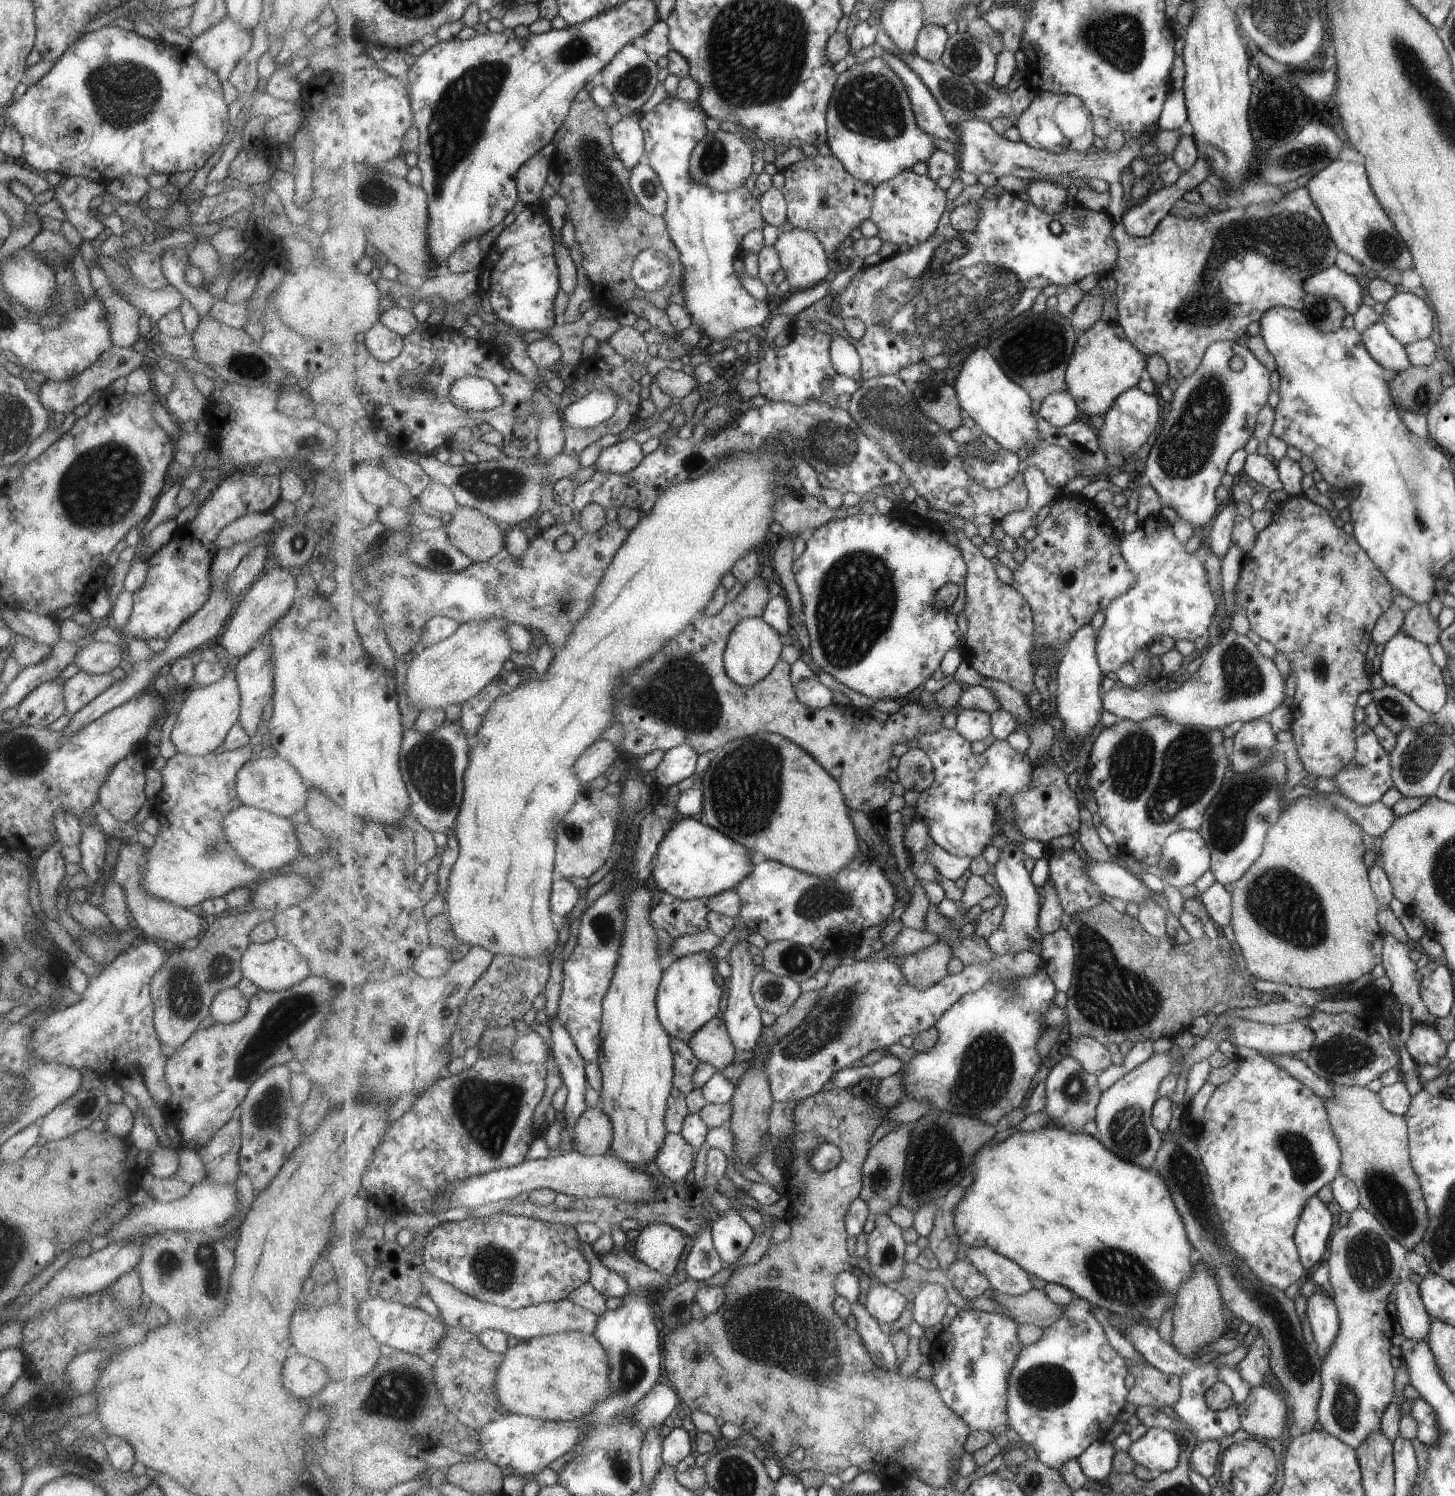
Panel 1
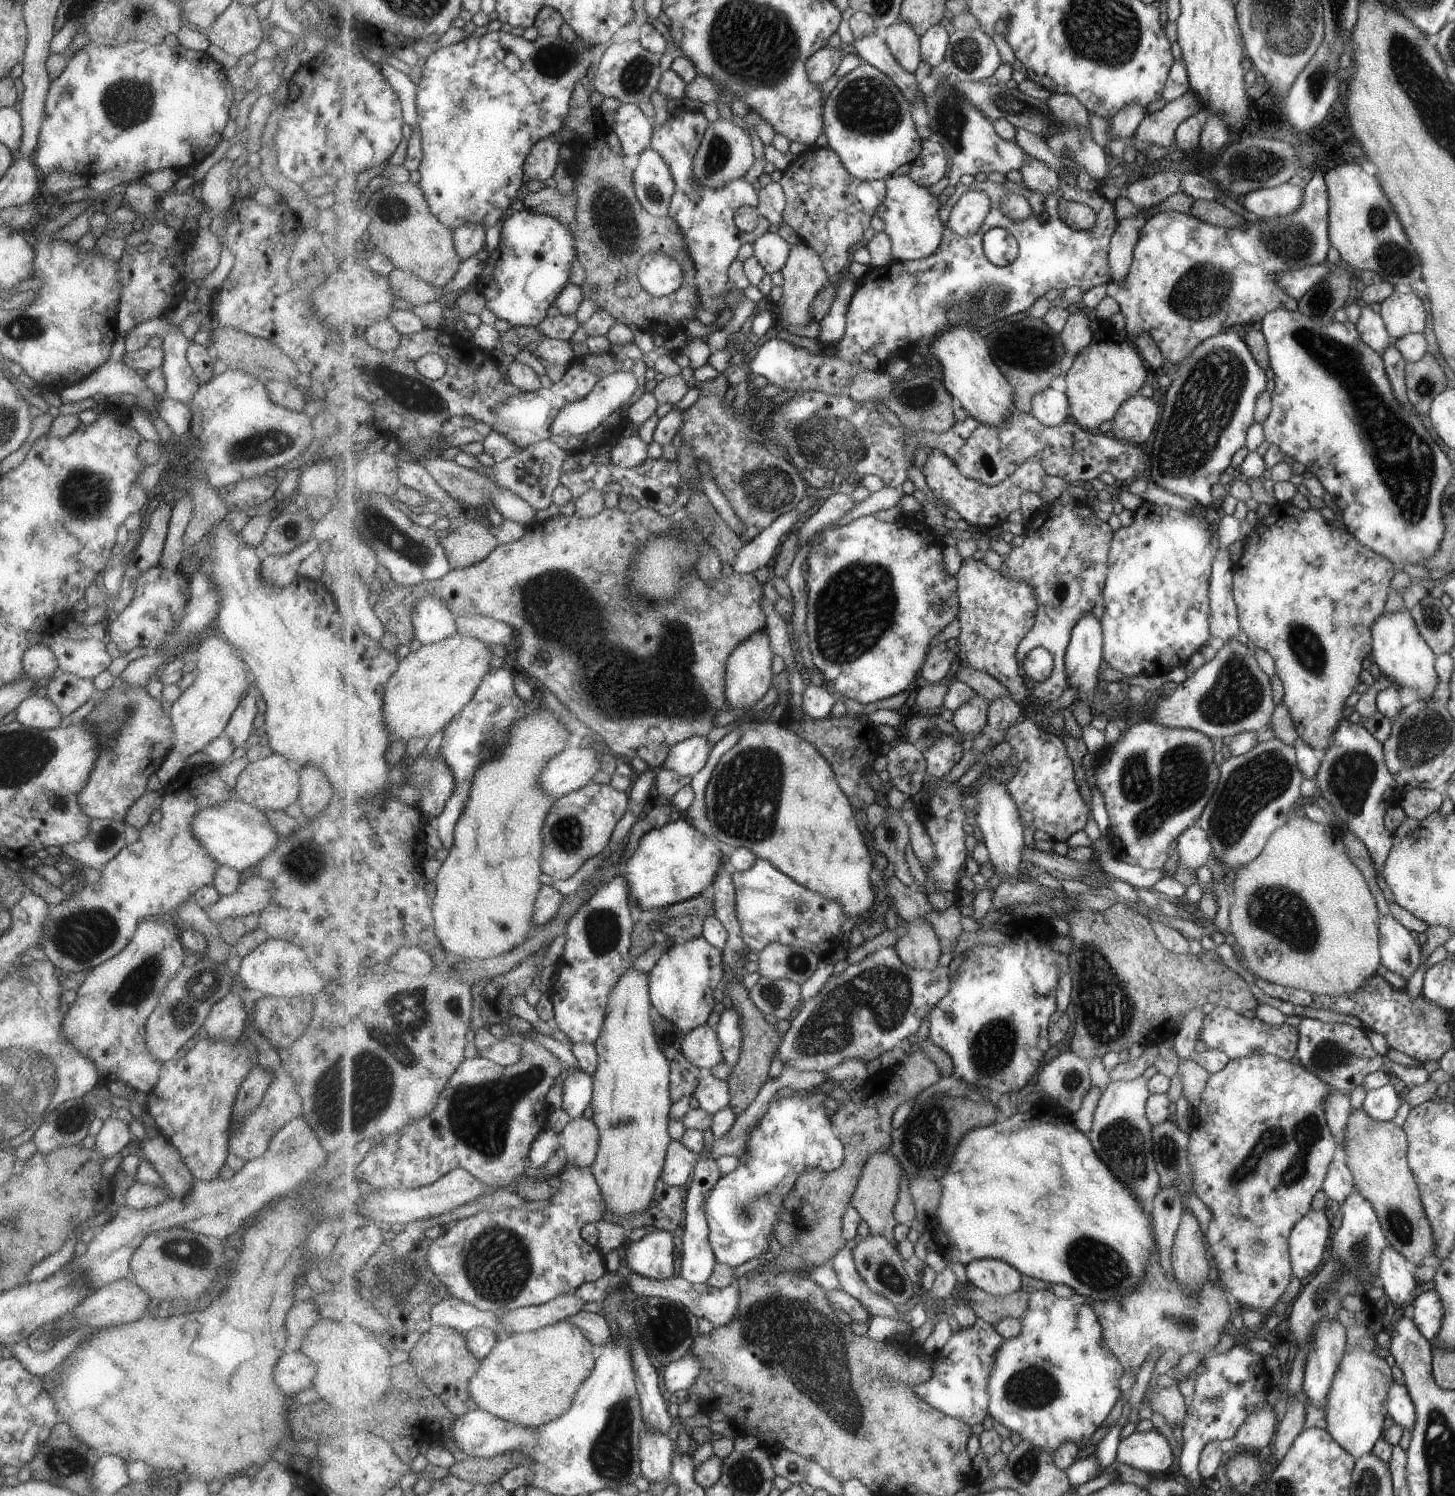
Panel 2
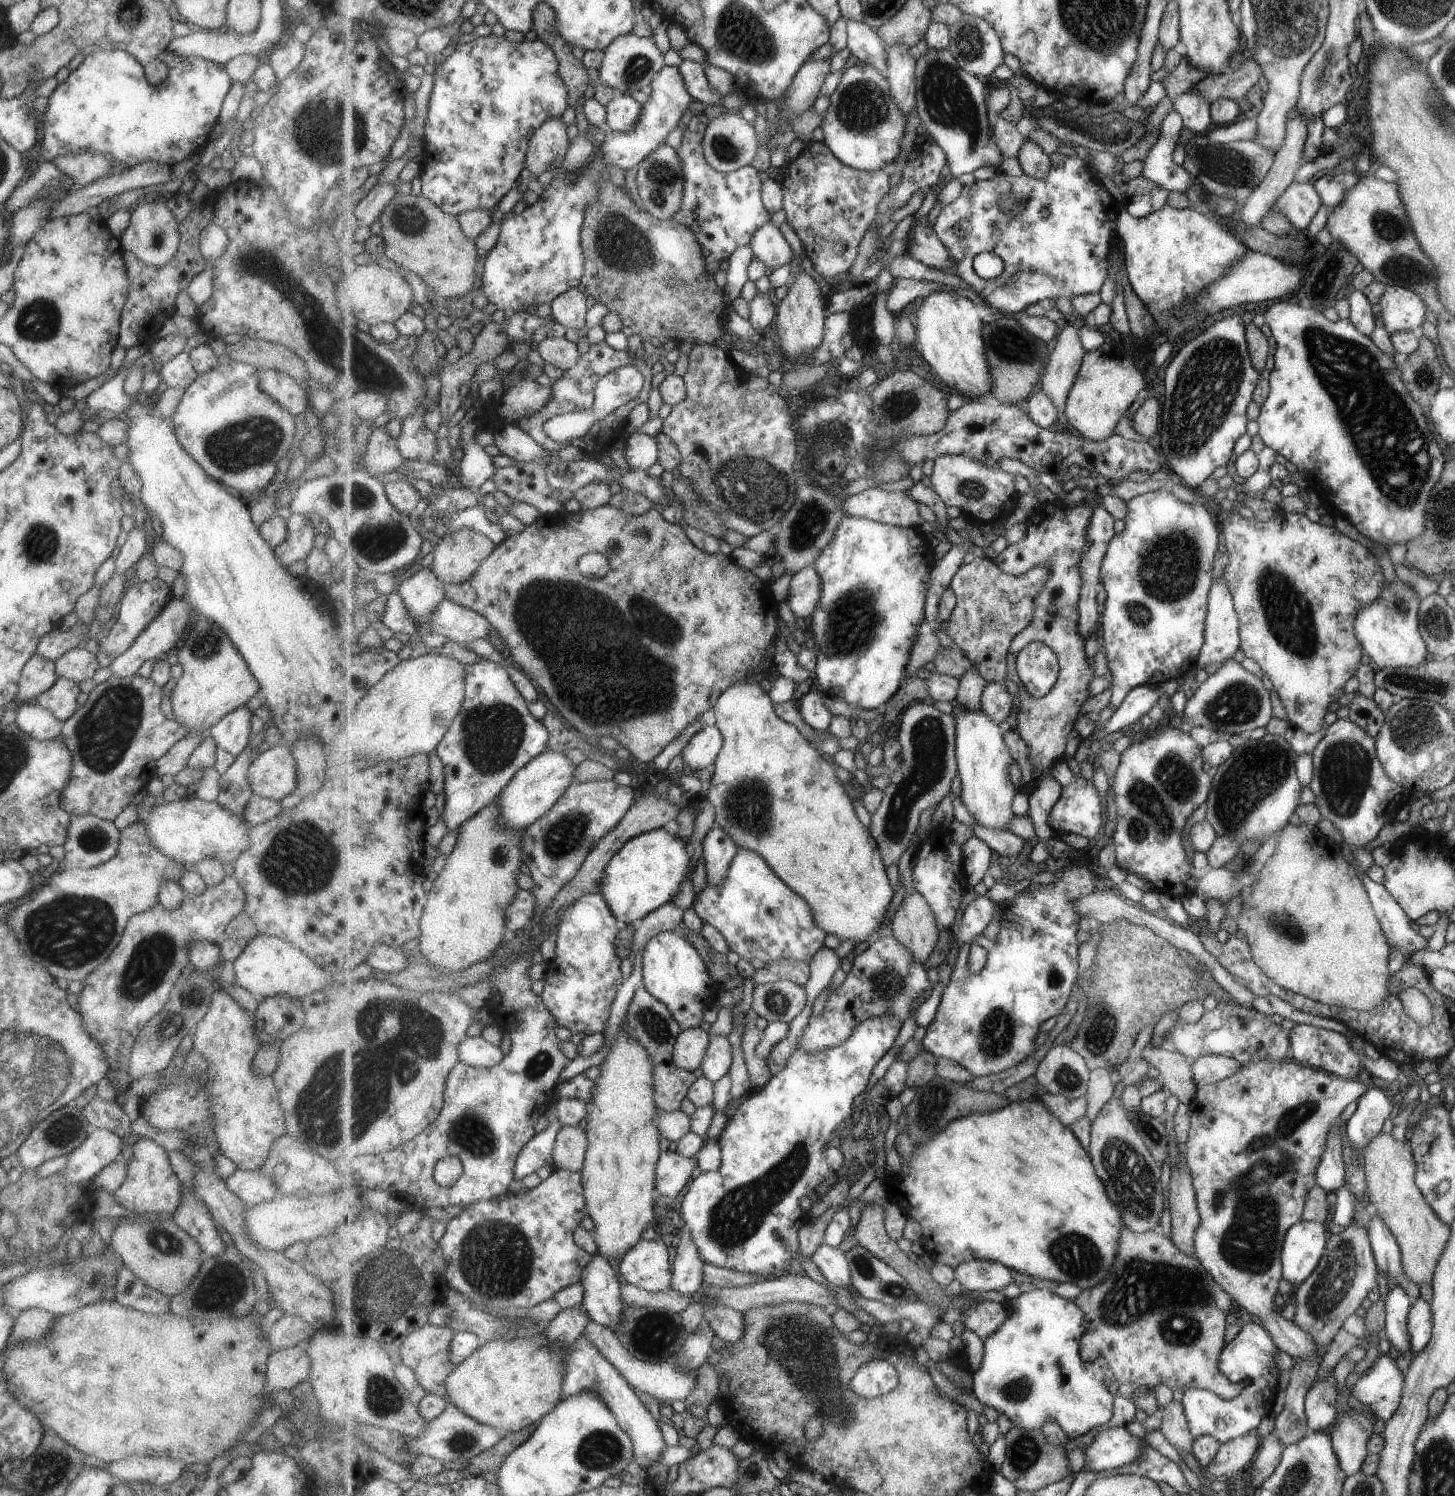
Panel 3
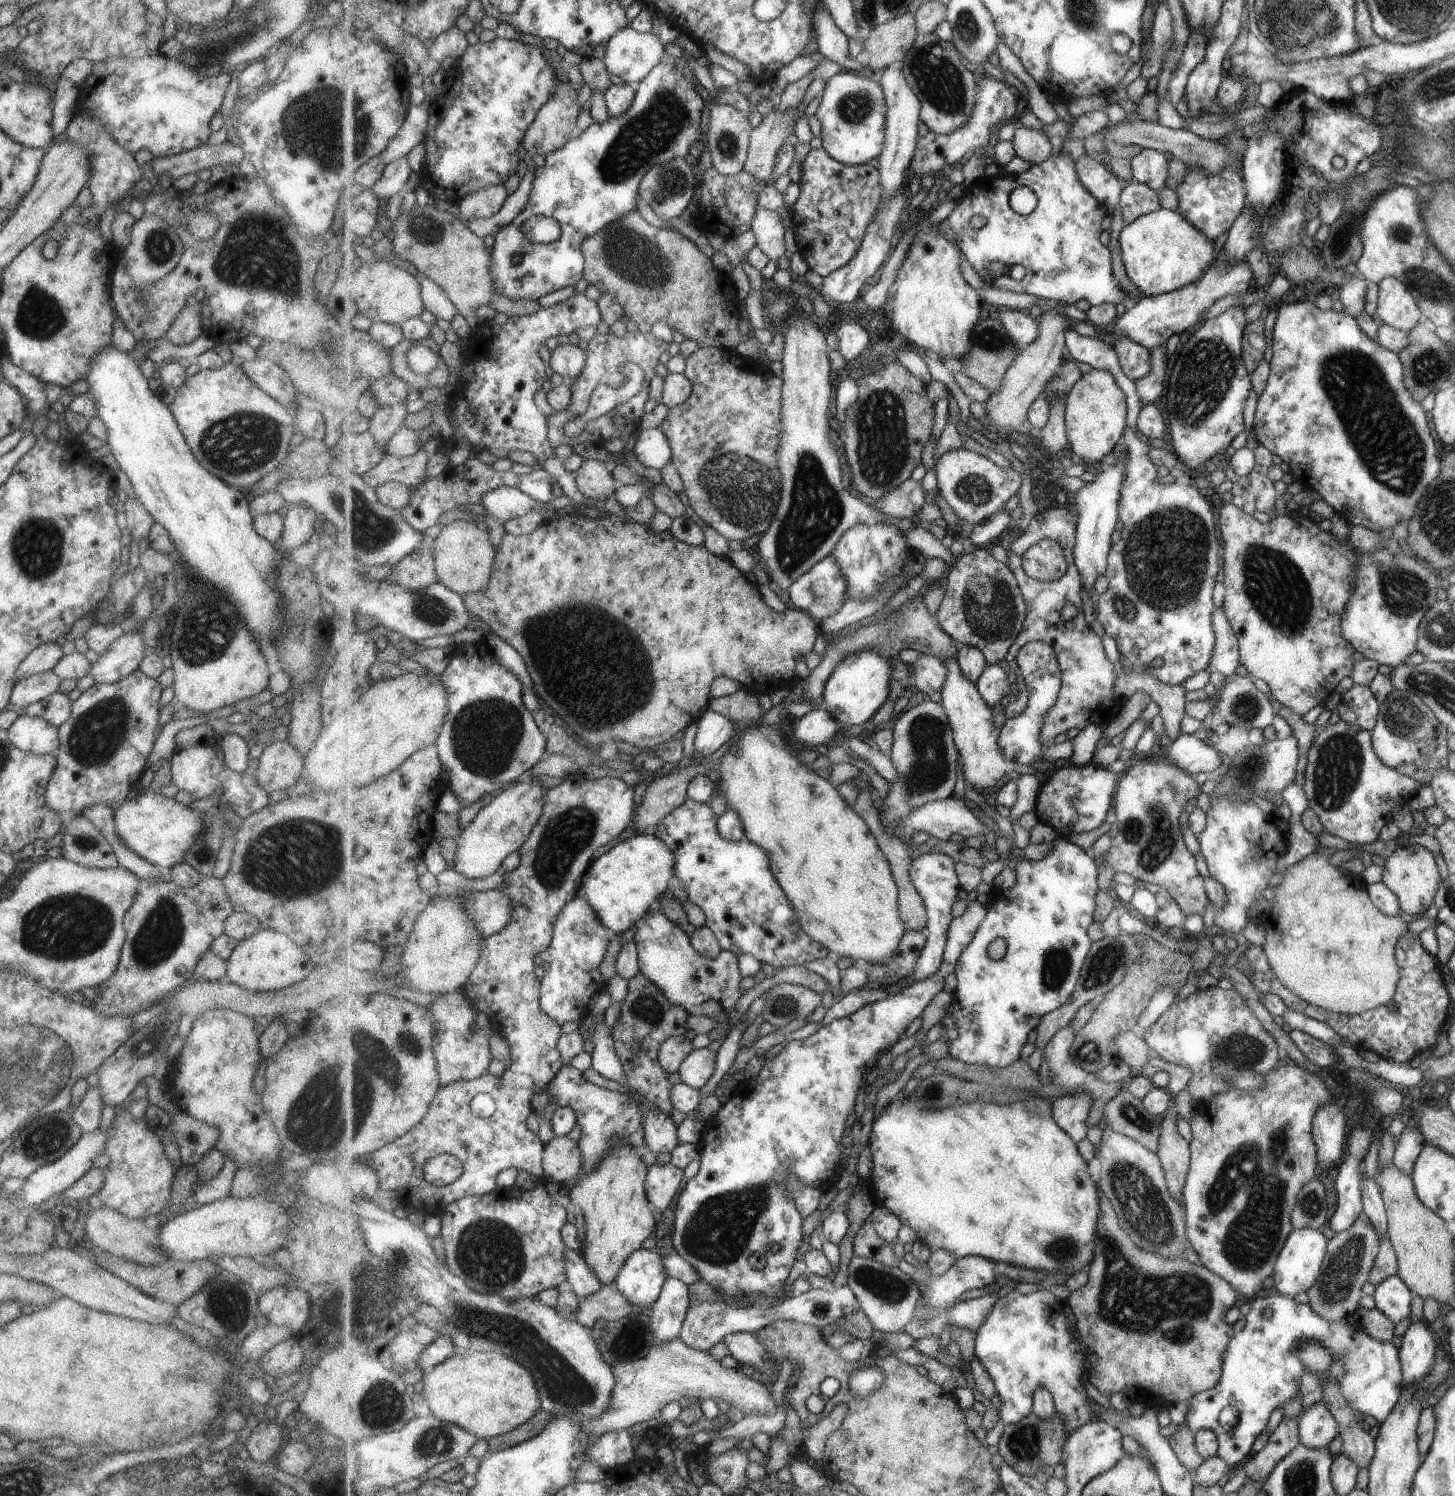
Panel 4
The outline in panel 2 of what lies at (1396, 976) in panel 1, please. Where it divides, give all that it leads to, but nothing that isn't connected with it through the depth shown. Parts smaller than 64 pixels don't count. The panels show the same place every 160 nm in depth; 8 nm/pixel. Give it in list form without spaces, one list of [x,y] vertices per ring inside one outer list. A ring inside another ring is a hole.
[[[1390,914],[1380,921],[1379,936],[1382,936],[1383,966],[1401,976],[1406,982],[1420,965],[1419,946],[1411,935]]]

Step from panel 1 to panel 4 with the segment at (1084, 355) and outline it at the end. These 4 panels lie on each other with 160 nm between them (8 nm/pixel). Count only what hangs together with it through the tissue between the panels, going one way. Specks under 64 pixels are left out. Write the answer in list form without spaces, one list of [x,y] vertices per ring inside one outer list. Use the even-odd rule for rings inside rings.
[[[1093,370],[1067,396],[1066,424],[1074,458],[1083,464],[1101,464],[1123,441],[1127,426],[1127,394],[1119,388],[1117,378],[1107,370]]]

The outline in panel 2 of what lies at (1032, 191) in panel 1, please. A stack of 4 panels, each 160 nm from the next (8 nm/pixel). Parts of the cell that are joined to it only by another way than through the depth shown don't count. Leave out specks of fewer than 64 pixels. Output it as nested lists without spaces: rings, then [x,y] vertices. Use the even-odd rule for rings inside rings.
[[[1035,157],[1030,158],[1020,172],[1023,184],[1028,189],[1043,196],[1054,195],[1062,183],[1061,173],[1057,169]]]

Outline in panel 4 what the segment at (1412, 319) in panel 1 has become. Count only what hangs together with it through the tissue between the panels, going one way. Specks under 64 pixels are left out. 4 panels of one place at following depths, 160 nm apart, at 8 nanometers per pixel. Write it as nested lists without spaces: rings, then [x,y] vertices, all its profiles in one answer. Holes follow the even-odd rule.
[[[1387,276],[1378,284],[1375,314],[1392,328],[1408,332],[1415,327],[1421,311],[1418,304],[1400,279]]]

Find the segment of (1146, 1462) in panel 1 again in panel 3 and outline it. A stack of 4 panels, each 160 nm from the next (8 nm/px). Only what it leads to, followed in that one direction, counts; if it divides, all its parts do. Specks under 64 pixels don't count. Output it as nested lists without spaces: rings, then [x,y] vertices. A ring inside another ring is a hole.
[[[1113,1427],[1100,1432],[1085,1448],[1085,1465],[1101,1472],[1108,1468],[1130,1465],[1142,1456],[1142,1440],[1126,1427]]]

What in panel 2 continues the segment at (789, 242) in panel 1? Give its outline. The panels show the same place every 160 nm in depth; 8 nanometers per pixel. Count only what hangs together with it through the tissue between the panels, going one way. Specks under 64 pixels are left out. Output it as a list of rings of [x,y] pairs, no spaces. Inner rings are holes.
[[[800,240],[792,246],[786,265],[780,270],[784,274],[785,284],[783,286],[783,295],[779,304],[781,304],[780,313],[783,315],[781,323],[808,325],[813,322],[811,318],[811,304],[815,296],[822,289],[833,281],[830,274],[826,271],[822,256],[811,246]]]

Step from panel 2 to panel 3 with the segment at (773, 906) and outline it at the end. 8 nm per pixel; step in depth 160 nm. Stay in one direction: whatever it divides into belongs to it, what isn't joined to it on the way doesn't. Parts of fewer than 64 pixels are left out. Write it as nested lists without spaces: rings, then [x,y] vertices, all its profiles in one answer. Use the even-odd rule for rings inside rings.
[[[740,849],[731,863],[727,880],[719,887],[705,882],[705,888],[692,906],[706,923],[718,928],[735,951],[744,960],[759,958],[768,963],[778,958],[799,959],[812,962],[814,956],[825,946],[827,931],[818,924],[811,905],[795,892],[758,852]]]

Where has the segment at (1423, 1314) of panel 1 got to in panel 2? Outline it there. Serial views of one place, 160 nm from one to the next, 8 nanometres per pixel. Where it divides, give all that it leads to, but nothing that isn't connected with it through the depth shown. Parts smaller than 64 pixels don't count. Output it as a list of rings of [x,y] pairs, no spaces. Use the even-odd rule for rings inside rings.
[[[1387,1244],[1383,1248],[1383,1252],[1380,1252],[1380,1279],[1382,1283],[1380,1286],[1384,1290],[1384,1295],[1387,1296],[1390,1306],[1399,1306],[1402,1308],[1403,1314],[1410,1312],[1412,1309],[1412,1302],[1416,1295],[1413,1293],[1415,1290],[1416,1282],[1413,1276],[1413,1264],[1405,1262],[1406,1258],[1399,1254],[1390,1244]]]

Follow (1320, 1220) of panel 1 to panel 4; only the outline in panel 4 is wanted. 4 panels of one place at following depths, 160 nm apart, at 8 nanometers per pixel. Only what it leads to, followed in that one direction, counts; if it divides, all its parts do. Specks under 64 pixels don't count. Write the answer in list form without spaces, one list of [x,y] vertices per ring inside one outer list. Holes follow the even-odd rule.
[[[1313,1228],[1294,1229],[1287,1236],[1285,1246],[1279,1257],[1275,1260],[1274,1272],[1271,1272],[1273,1278],[1273,1287],[1279,1294],[1294,1297],[1299,1293],[1306,1293],[1311,1284],[1315,1283],[1315,1278],[1319,1276],[1319,1268],[1322,1267],[1323,1252],[1325,1252],[1327,1240],[1319,1230]]]

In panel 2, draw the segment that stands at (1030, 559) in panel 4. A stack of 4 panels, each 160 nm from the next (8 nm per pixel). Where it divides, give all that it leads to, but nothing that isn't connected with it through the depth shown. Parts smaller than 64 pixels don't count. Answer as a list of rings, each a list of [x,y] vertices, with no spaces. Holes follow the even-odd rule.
[[[968,557],[961,560],[959,572],[956,574],[959,587],[960,613],[958,620],[961,624],[961,633],[958,639],[960,647],[957,659],[961,665],[971,667],[991,676],[997,677],[1013,694],[1013,698],[1020,704],[1026,704],[1031,698],[1031,692],[1026,684],[1023,666],[1018,661],[1018,646],[1030,634],[1036,621],[1036,612],[1039,605],[1032,584],[1022,578],[1009,578],[1003,576],[999,570],[989,568],[983,561]]]

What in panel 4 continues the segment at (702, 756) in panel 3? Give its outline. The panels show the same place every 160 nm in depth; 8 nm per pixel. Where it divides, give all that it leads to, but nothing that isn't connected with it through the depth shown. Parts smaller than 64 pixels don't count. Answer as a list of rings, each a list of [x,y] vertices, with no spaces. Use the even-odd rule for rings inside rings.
[[[708,709],[697,722],[698,731],[694,740],[694,756],[711,755],[731,739],[735,724],[717,712]]]

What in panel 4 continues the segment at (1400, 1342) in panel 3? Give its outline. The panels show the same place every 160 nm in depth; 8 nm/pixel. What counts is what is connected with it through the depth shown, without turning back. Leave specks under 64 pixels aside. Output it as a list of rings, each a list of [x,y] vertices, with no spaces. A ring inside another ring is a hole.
[[[1396,1275],[1387,1276],[1385,1280],[1375,1285],[1375,1292],[1372,1295],[1375,1301],[1374,1308],[1396,1324],[1410,1316],[1410,1293]]]

